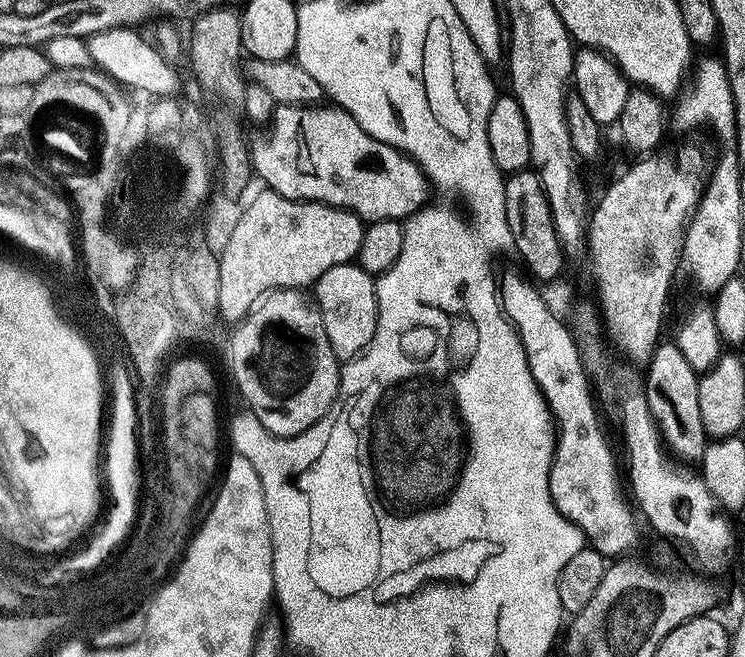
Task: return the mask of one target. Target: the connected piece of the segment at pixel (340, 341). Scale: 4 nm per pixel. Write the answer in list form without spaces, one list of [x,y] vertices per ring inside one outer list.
[[[359,263],[334,266],[322,274],[322,278],[314,285],[314,295],[322,310],[322,322],[326,322],[326,334],[330,338],[330,346],[334,346],[334,354],[341,362],[351,362],[374,342],[374,334],[378,330],[378,294],[376,293],[377,277],[371,276]]]

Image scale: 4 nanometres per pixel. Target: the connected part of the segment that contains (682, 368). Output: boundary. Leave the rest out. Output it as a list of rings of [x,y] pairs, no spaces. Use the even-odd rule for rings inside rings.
[[[664,342],[657,347],[646,372],[648,384],[644,388],[644,397],[648,400],[648,409],[667,451],[680,462],[703,461],[710,437],[702,422],[702,405],[698,398],[701,373],[696,372],[690,362],[686,362],[686,354],[682,354],[682,350],[674,342]]]

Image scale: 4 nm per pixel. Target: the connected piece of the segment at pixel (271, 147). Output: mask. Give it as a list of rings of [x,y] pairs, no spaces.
[[[339,106],[284,108],[268,140],[251,145],[255,175],[287,200],[329,204],[359,216],[368,224],[407,221],[429,203],[430,181],[405,152],[378,142]]]

